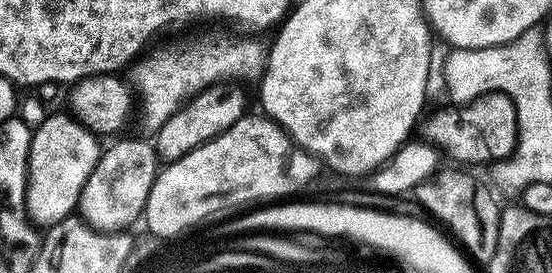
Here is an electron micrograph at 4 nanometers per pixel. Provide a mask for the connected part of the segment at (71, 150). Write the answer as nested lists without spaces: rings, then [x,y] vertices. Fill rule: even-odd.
[[[70,113],[51,114],[31,135],[27,157],[27,217],[36,227],[50,228],[76,213],[85,180],[99,163],[100,139]]]

